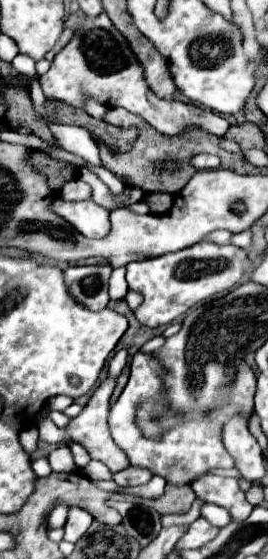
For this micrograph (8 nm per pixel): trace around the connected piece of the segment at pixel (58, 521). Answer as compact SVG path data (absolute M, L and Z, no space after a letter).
M63 503L55 505L53 511L51 511L49 517L47 517L49 527L63 527L63 525L65 525L65 519L67 519L67 511L69 511L67 505L63 505Z

